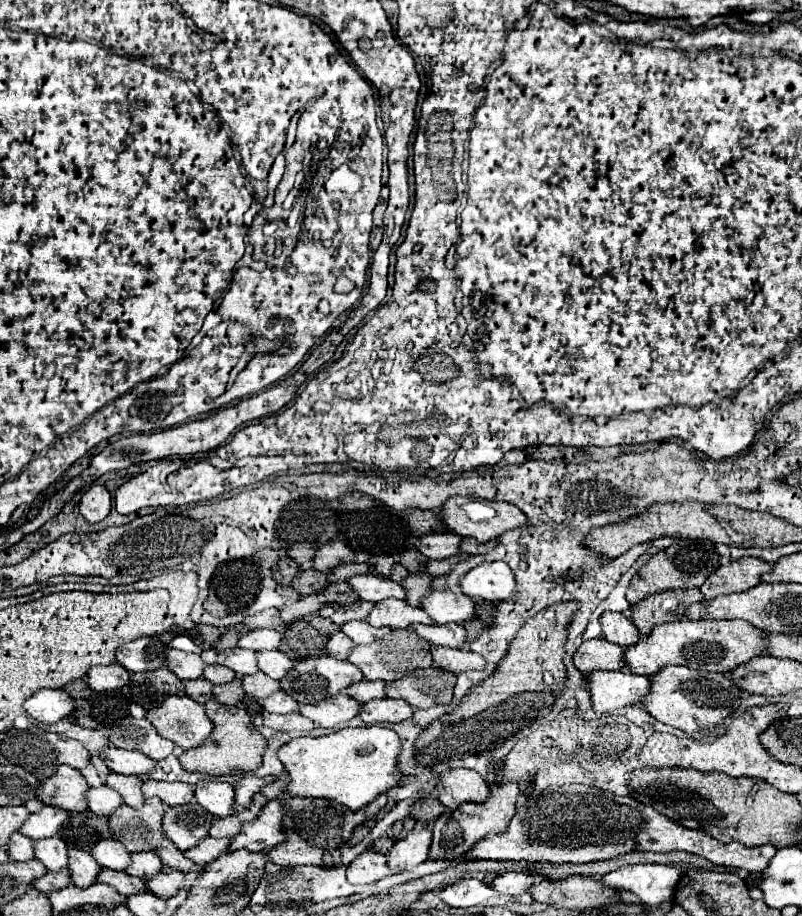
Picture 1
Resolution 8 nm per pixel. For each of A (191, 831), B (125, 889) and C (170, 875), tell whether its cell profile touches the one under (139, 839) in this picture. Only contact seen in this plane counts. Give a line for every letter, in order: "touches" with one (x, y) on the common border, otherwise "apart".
A: touches (161, 823)
B: apart
C: apart

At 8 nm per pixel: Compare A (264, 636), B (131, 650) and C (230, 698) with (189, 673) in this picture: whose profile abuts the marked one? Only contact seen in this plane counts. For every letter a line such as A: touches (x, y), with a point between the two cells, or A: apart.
A: apart
B: touches (164, 655)
C: apart

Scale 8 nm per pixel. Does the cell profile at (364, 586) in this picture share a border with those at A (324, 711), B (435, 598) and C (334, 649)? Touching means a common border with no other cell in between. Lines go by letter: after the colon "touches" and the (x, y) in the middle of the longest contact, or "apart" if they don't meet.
A: apart
B: apart
C: apart

